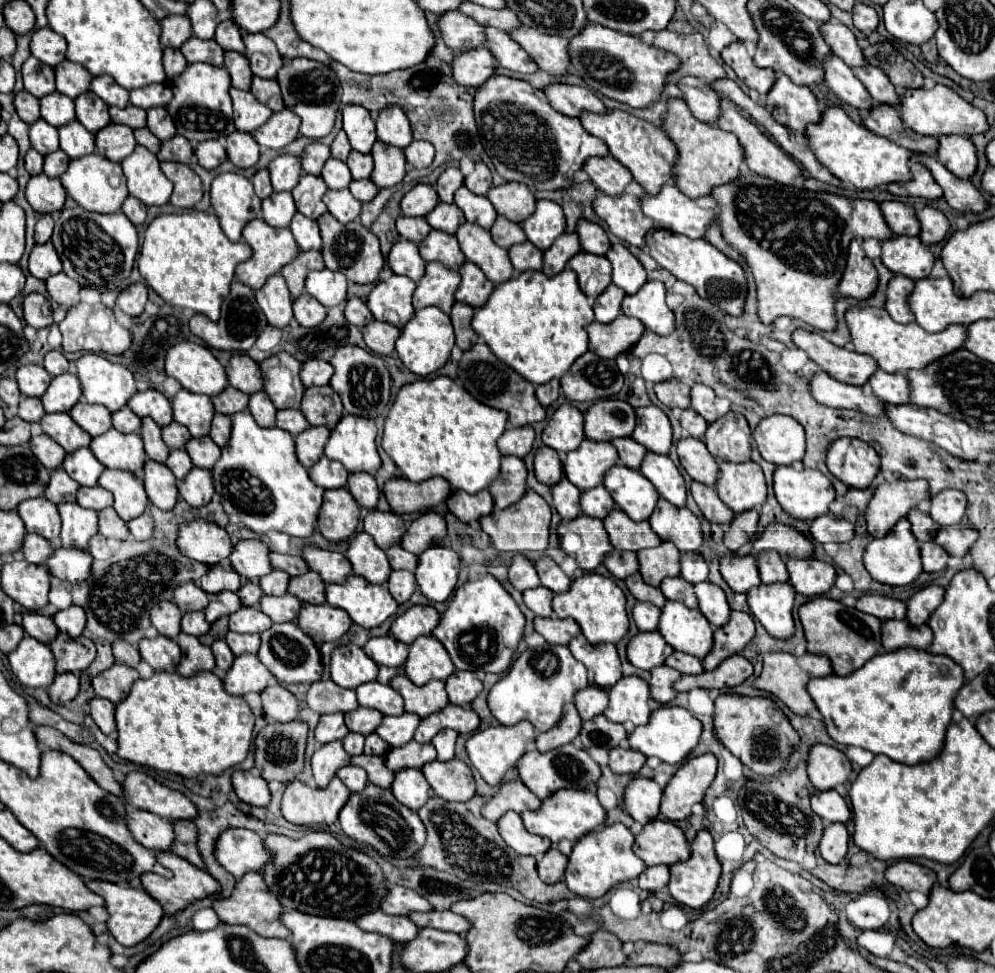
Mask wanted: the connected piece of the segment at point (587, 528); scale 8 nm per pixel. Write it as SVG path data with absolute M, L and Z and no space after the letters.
M581 514L571 522L559 524L557 532L559 532L559 538L567 532L575 532L581 538L581 548L573 556L575 556L579 568L583 568L583 570L597 568L603 562L605 554L613 550L609 538L607 538L607 532L603 530L603 522L599 518Z

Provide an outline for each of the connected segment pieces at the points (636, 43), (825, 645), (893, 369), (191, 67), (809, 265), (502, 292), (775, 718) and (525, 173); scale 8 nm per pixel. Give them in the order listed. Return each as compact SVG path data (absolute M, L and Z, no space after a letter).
M587 26L571 42L571 70L581 76L587 86L611 100L623 102L631 108L649 108L661 98L667 76L679 70L681 60L661 48L641 42L637 36L627 36L605 26Z
M817 596L817 598L807 600L799 608L799 620L805 632L807 652L825 654L831 660L833 672L837 676L851 674L853 670L861 668L867 660L871 660L881 650L881 634L879 634L881 620L865 612L859 612L855 608L845 608L841 602L833 598Z
M853 308L847 312L847 326L851 330L853 346L861 354L869 354L877 360L879 368L889 374L899 374L907 370L921 370L931 362L965 348L967 328L965 326L949 326L939 334L927 334L917 322L899 324L895 322L887 310L883 308Z
M187 64L187 68L177 76L173 78L171 82L167 80L167 84L171 84L171 90L173 90L173 100L167 104L167 112L169 116L173 118L175 122L175 128L177 128L177 134L185 136L187 140L209 140L209 138L221 138L221 136L227 136L235 130L235 124L233 124L233 108L231 108L231 98L229 98L229 88L231 88L231 82L229 82L229 74L225 68L217 68L217 66L211 66L211 64Z
M747 174L737 178L731 184L719 186L711 194L719 206L721 214L717 214L717 222L723 228L725 240L745 256L755 282L759 296L759 318L765 324L773 324L781 316L799 318L813 328L819 330L835 330L835 302L837 302L837 286L843 278L849 244L855 238L875 238L885 242L893 238L893 230L887 226L879 204L871 200L853 200L827 192L809 192L805 188L779 186L769 178L759 178L755 174Z
M565 268L561 274L549 278L543 272L521 272L515 278L497 284L489 300L475 310L471 326L477 330L477 334L491 346L493 354L507 362L513 370L517 370L523 378L527 378L531 384L539 386L549 382L551 378L561 378L579 354L587 352L587 332L585 326L593 320L593 306L589 298L579 290L577 286L577 274L571 268Z
M719 694L715 700L713 724L719 742L723 742L733 756L737 756L747 768L761 776L773 776L787 768L791 746L799 742L795 730L783 716L783 712L769 698L749 698L739 694Z
M493 76L475 94L475 120L481 134L481 144L495 164L499 176L505 180L523 182L529 190L561 190L573 184L573 174L583 168L589 158L609 156L609 148L601 138L595 138L583 130L577 118L567 118L557 112L549 102L543 90L533 88L529 82L515 80L509 76Z

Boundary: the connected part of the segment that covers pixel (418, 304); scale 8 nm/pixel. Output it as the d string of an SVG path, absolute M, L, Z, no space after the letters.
M429 262L423 278L419 280L415 292L413 292L413 306L415 310L437 306L445 314L451 312L451 306L455 302L453 294L459 288L459 272L441 266L439 262Z

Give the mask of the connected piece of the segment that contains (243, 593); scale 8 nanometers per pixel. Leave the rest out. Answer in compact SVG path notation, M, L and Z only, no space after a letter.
M247 582L245 586L239 588L237 596L241 598L243 606L257 606L259 600L261 600L261 596L263 596L263 592L261 592L261 588L259 588L257 582Z

